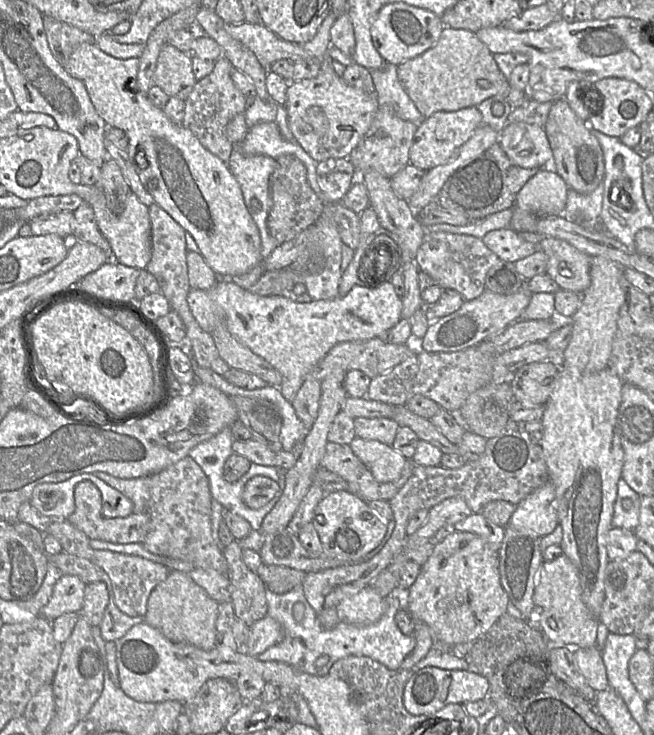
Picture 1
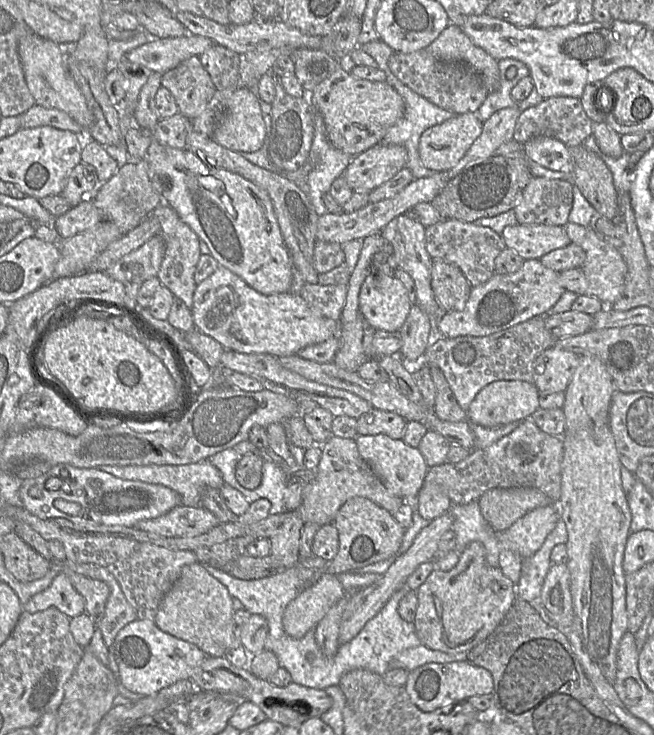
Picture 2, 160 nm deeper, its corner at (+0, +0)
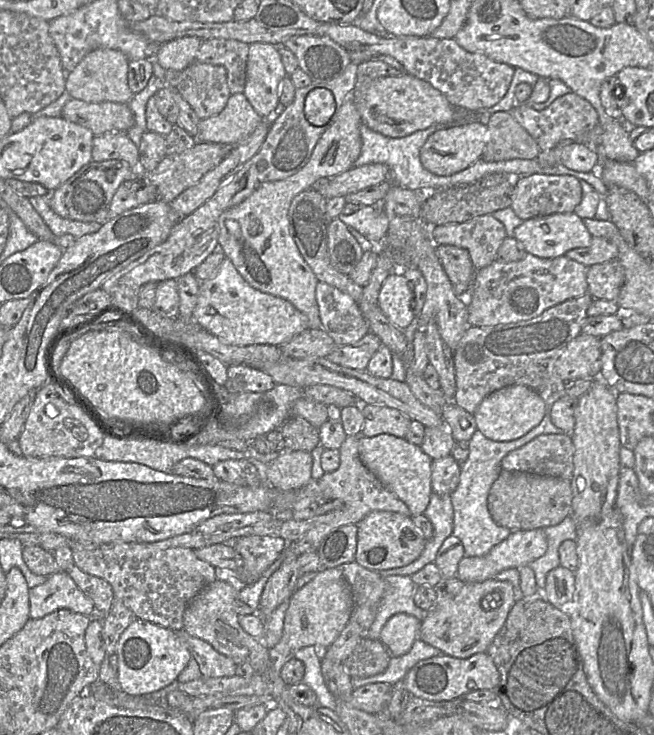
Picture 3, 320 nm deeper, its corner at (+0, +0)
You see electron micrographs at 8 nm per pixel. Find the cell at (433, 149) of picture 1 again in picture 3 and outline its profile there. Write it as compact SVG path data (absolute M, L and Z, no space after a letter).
M482 122L466 123L440 129L428 137L420 150L423 167L438 176L450 176L465 170L482 158L488 142L488 127Z

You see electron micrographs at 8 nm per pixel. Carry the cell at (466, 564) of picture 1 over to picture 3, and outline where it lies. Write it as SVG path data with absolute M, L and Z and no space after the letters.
M457 577L441 579L435 586L436 600L421 622L419 639L441 651L442 654L469 658L486 652L518 598L510 582L487 579L483 582L464 582Z

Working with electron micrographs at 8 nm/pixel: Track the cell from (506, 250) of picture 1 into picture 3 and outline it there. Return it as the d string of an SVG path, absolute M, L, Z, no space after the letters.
M572 213L553 214L524 220L514 230L513 237L517 239L528 254L539 258L557 258L573 249L590 245L592 236L584 225L583 219Z

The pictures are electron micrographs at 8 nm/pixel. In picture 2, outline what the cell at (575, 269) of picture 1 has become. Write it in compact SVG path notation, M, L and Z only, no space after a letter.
M567 223L564 229L571 244L581 247L585 252L585 261L580 267L588 283L586 295L596 297L606 305L612 305L622 295L627 272L626 263L620 252L604 241L591 226Z

